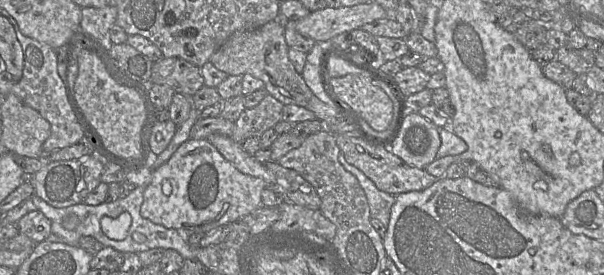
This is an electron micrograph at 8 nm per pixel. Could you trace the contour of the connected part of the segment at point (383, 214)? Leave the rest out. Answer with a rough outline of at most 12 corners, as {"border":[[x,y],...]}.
{"border":[[340,164],[358,180],[371,218],[387,228],[396,196],[379,190],[362,171]]}

